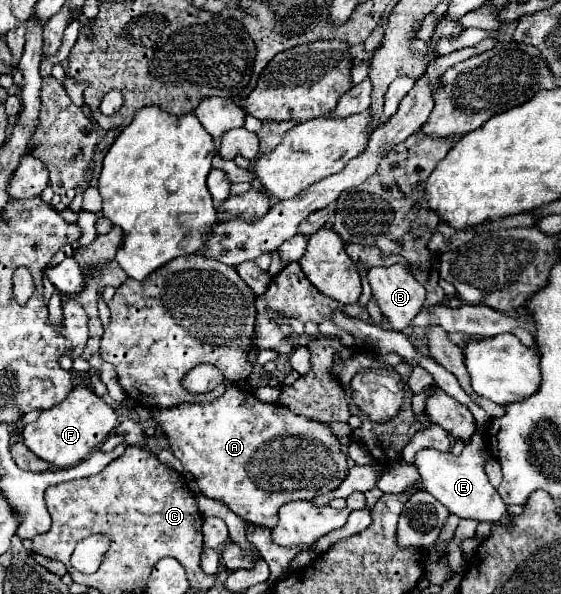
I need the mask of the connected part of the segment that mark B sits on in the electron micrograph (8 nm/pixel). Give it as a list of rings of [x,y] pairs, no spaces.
[[[406,265],[372,267],[368,271],[368,281],[382,315],[388,317],[396,331],[404,331],[424,307],[426,289],[414,281]]]

